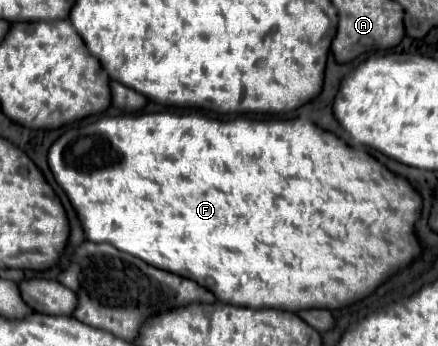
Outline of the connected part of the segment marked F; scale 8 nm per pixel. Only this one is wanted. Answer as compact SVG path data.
M154 112L154 114L138 114L138 116L102 116L90 124L78 124L78 126L70 126L70 130L66 130L48 150L48 166L54 174L54 180L58 182L58 186L66 192L72 208L76 210L78 218L80 218L80 224L82 224L82 230L86 234L86 238L90 242L108 242L112 246L116 246L118 250L126 252L126 254L134 254L138 258L142 258L144 262L150 262L150 266L158 266L160 270L170 270L174 274L182 274L184 278L190 278L194 282L198 282L200 286L206 286L206 290L210 290L220 302L226 302L226 304L238 304L238 306L248 306L248 308L276 308L276 310L288 310L288 312L298 312L298 310L306 310L306 308L330 308L330 310L336 310L340 306L346 306L358 298L364 298L368 296L378 284L382 284L388 274L396 272L398 268L402 268L404 264L408 264L416 254L420 254L420 248L418 248L418 242L416 242L416 236L414 236L414 222L418 218L418 212L420 212L420 196L418 192L404 180L404 178L398 178L394 176L392 172L388 172L376 158L374 158L374 168L372 168L372 156L358 148L358 154L356 154L356 148L350 148L346 142L338 140L334 134L330 132L324 132L322 128L318 128L316 124L312 124L310 120L302 120L302 118L294 118L294 120L250 120L250 118L232 118L232 120L216 120L216 118L208 118L208 116L202 116L202 114L172 114L172 112Z

